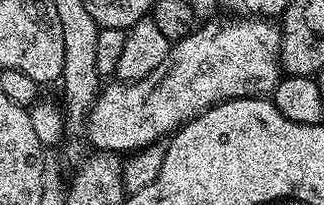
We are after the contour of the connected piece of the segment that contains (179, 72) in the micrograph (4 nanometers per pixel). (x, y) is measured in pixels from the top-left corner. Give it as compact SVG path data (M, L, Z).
M227 17L220 23L207 23L196 26L190 35L186 35L172 46L171 52L143 79L134 83L111 81L100 90L95 104L87 115L85 139L95 146L99 153L130 153L139 151L154 143L166 140L190 119L196 119L203 111L226 103L228 99L250 99L263 97L274 92L281 78L279 50L283 40L280 28L275 27L267 17Z

